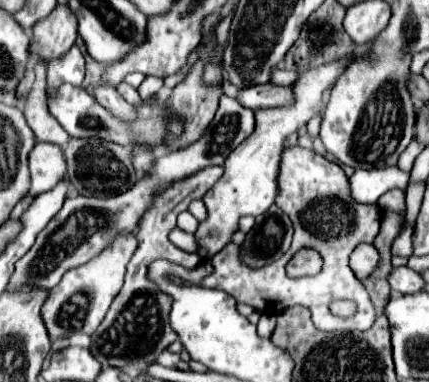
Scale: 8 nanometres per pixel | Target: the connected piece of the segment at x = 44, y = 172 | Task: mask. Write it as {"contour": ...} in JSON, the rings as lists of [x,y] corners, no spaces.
{"contour":[[[37,143],[29,153],[29,173],[29,195],[39,195],[51,189],[51,185],[55,185],[55,181],[59,181],[59,177],[65,177],[67,173],[61,147],[51,143]]]}

